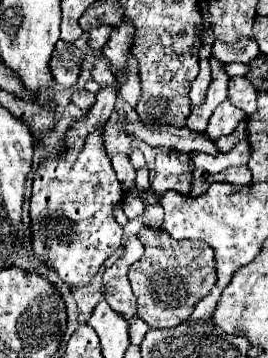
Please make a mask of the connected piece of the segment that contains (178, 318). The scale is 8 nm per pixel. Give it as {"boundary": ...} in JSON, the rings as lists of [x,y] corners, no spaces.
{"boundary":[[[142,228],[138,238],[146,252],[128,272],[134,296],[138,298],[138,318],[150,328],[178,326],[188,320],[196,302],[216,284],[214,250],[204,240],[174,240],[158,228]]]}

